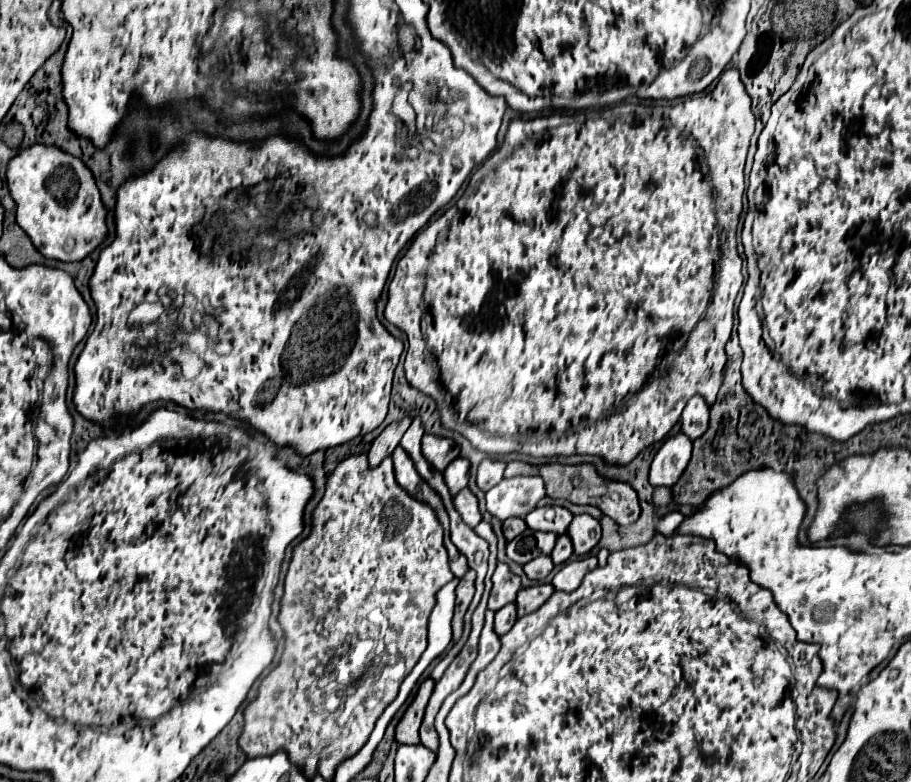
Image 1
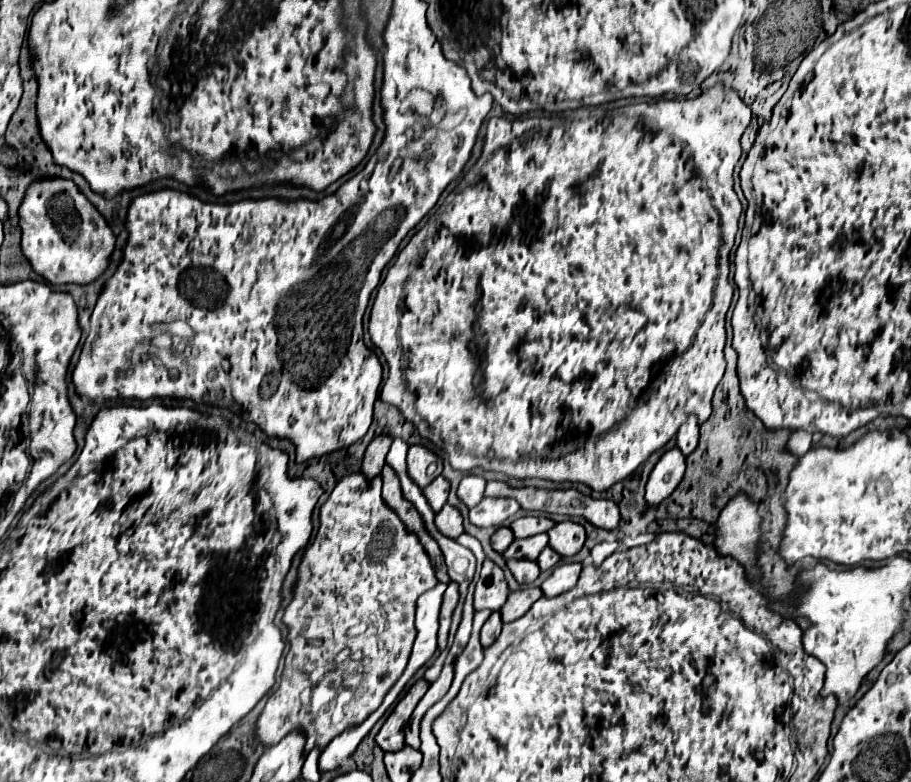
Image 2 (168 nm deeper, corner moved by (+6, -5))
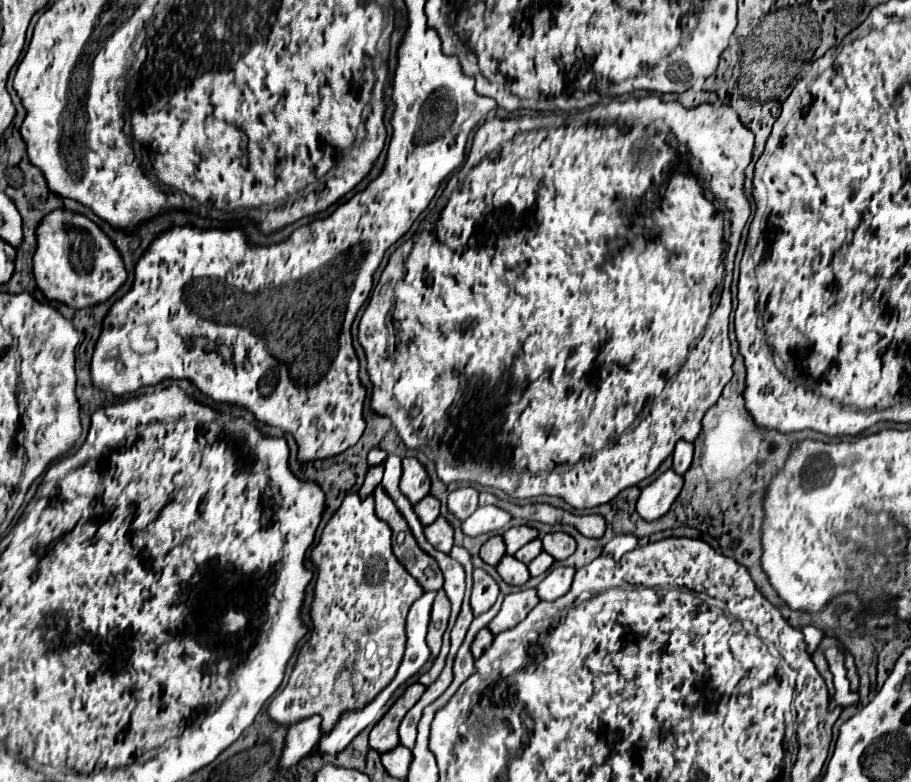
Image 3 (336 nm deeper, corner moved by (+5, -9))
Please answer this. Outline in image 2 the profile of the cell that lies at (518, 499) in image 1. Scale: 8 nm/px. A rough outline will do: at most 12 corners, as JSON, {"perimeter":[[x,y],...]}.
{"perimeter":[[484,497],[470,509],[476,527],[500,527],[516,511],[516,499]]}

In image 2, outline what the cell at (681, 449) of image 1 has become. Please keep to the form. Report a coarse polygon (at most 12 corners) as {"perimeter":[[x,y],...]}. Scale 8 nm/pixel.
{"perimeter":[[668,449],[646,483],[648,505],[672,495],[684,477],[686,457]]}

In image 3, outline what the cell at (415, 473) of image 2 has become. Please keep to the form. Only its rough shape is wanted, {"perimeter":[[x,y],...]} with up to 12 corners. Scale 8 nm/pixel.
{"perimeter":[[403,459],[399,489],[413,505],[429,493],[417,459]]}

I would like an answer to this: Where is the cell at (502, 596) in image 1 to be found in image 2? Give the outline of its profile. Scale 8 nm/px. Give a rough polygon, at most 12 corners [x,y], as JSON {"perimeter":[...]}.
{"perimeter":[[484,561],[474,609],[498,611],[508,599],[502,569]]}

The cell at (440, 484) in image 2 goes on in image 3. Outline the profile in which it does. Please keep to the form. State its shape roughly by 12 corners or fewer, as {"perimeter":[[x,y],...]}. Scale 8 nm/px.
{"perimeter":[[423,497],[413,509],[421,525],[439,517],[439,501]]}

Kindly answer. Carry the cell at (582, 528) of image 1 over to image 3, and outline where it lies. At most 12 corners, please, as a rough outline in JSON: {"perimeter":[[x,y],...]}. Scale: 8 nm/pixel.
{"perimeter":[[567,533],[543,537],[543,551],[563,561],[575,551],[575,539]]}

